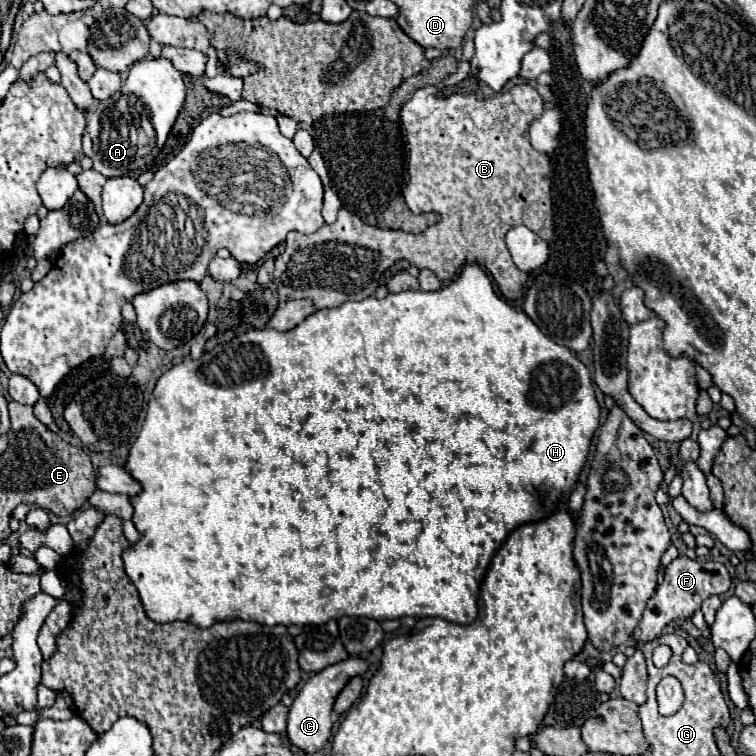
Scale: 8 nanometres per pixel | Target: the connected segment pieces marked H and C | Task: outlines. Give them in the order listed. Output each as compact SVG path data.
M466 264L462 268L462 272L448 286L444 286L436 292L416 290L416 292L388 294L382 300L370 296L364 298L362 302L344 302L336 308L316 310L314 314L310 314L304 322L300 322L290 332L276 332L272 328L248 330L246 334L242 334L242 336L238 336L238 338L234 338L226 344L218 344L212 352L206 352L200 360L184 358L180 364L172 366L168 372L164 372L158 378L156 388L150 396L144 426L140 430L138 440L130 448L130 456L128 456L128 462L126 462L126 470L144 486L144 490L138 496L132 498L132 506L134 506L132 522L138 528L138 532L142 534L142 540L136 542L122 556L124 566L126 566L126 574L130 576L134 586L138 588L144 610L154 622L184 620L184 622L196 624L200 628L208 628L216 620L240 618L240 620L254 620L254 622L264 624L264 626L276 626L276 624L306 626L306 624L322 624L322 622L328 622L328 620L338 620L342 616L368 616L368 618L374 618L374 620L392 620L392 618L402 618L402 616L414 616L414 618L436 616L436 618L444 618L444 620L454 622L454 624L470 624L478 616L476 600L478 600L480 584L482 584L486 570L492 562L492 556L506 542L508 534L512 530L516 530L518 526L522 526L526 522L542 522L542 520L550 518L556 510L566 508L568 496L574 492L576 482L580 478L580 472L586 464L590 442L592 442L592 436L594 436L598 426L600 426L600 406L596 402L596 394L594 394L594 388L592 388L588 368L572 354L570 348L558 346L552 338L544 336L540 332L540 328L522 310L516 310L510 302L506 302L502 296L498 296L490 276L478 264Z
M350 656L348 660L336 662L324 670L320 670L318 674L314 674L298 692L298 696L294 698L294 704L290 706L290 716L288 716L288 738L294 746L298 746L304 752L316 752L320 748L324 748L324 744L328 742L330 734L332 734L332 708L334 708L334 700L340 694L340 690L346 686L346 682L352 676L362 676L368 670L368 662L362 656Z

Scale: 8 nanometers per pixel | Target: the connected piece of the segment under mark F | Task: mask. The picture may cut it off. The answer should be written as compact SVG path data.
M686 556L676 558L666 568L664 580L658 586L658 590L654 592L654 596L650 598L650 602L648 602L648 606L644 610L642 622L636 626L632 638L638 644L654 640L656 636L660 636L660 630L668 622L672 622L676 618L682 618L682 620L690 618L706 598L720 596L720 594L728 592L728 588L730 588L730 574L728 574L728 570L726 570L726 566L722 562L716 562L716 560L690 560Z

